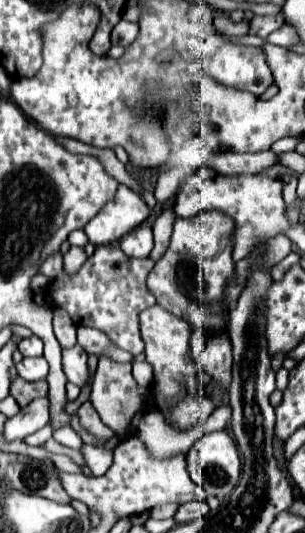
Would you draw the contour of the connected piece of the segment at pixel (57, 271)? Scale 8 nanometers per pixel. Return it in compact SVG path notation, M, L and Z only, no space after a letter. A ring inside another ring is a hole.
M107 244L99 246L75 276L67 276L63 272L59 252L49 256L49 260L43 262L39 272L49 278L49 288L53 288L51 298L55 306L67 310L75 324L79 318L81 324L103 330L119 348L131 354L141 354L143 340L139 327L139 312L157 302L147 288L147 276L153 266L155 262L151 258L131 258L117 244Z

